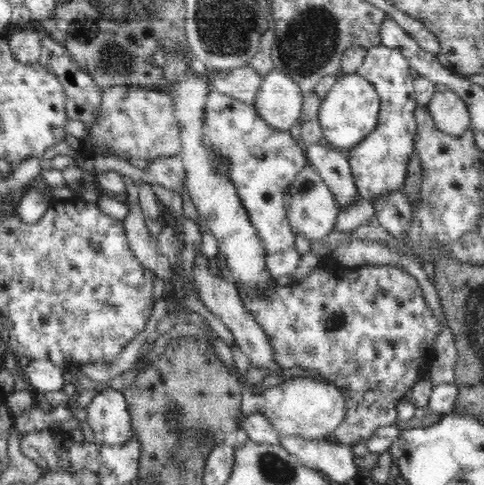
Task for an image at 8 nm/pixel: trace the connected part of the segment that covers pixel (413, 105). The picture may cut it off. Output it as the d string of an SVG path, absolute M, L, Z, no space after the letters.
M374 46L367 52L357 73L374 84L380 96L380 110L376 126L368 136L350 149L349 166L360 196L370 201L394 189L402 189L408 172L408 164L414 152L417 122L415 110L419 106L415 98L409 61L398 51L386 46Z

